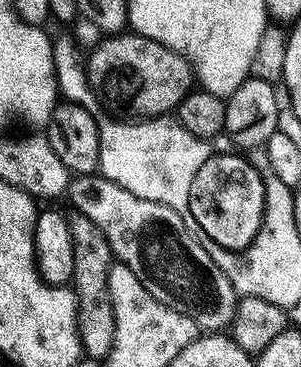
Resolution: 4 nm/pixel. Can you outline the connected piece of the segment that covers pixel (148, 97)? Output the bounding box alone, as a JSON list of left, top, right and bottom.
[86,31,194,119]

